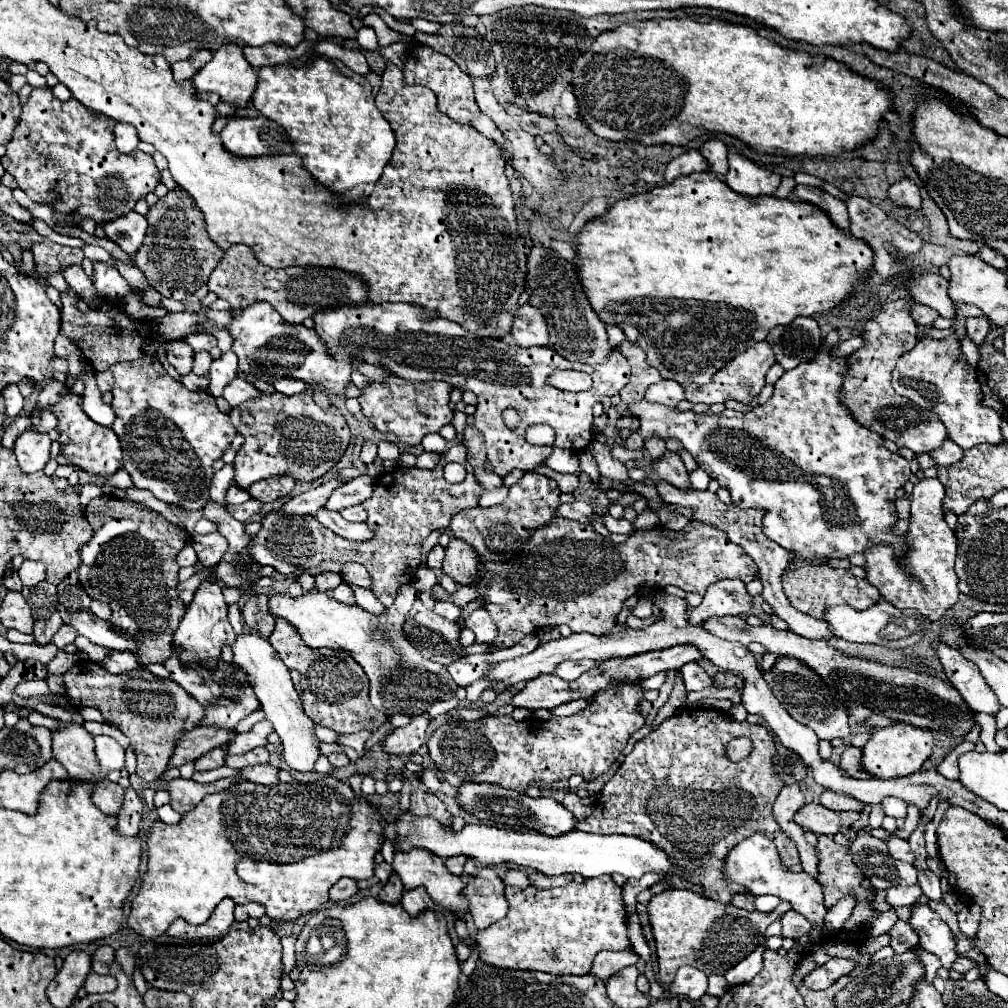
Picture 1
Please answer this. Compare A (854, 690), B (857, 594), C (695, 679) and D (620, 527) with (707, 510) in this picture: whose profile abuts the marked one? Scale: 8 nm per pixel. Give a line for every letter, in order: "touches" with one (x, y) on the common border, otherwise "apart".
A: touches (805, 637)
B: touches (791, 603)
C: apart
D: apart

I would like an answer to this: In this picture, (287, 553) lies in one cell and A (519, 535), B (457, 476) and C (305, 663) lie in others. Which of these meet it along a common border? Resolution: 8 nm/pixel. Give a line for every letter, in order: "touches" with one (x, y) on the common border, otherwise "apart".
A: touches (459, 511)
B: touches (449, 481)
C: apart

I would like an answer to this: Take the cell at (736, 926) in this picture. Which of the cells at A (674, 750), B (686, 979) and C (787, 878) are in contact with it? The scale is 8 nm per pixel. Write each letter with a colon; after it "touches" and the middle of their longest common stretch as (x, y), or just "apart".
A: touches (715, 900)
B: touches (688, 965)
C: touches (786, 901)

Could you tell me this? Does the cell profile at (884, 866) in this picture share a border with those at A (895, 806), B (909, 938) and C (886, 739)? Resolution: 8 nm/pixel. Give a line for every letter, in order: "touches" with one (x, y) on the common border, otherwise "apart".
A: apart
B: apart
C: apart

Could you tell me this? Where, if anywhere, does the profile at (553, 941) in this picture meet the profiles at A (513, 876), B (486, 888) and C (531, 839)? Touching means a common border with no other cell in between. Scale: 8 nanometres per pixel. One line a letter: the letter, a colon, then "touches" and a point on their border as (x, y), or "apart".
A: touches (517, 887)
B: touches (503, 916)
C: touches (598, 876)

